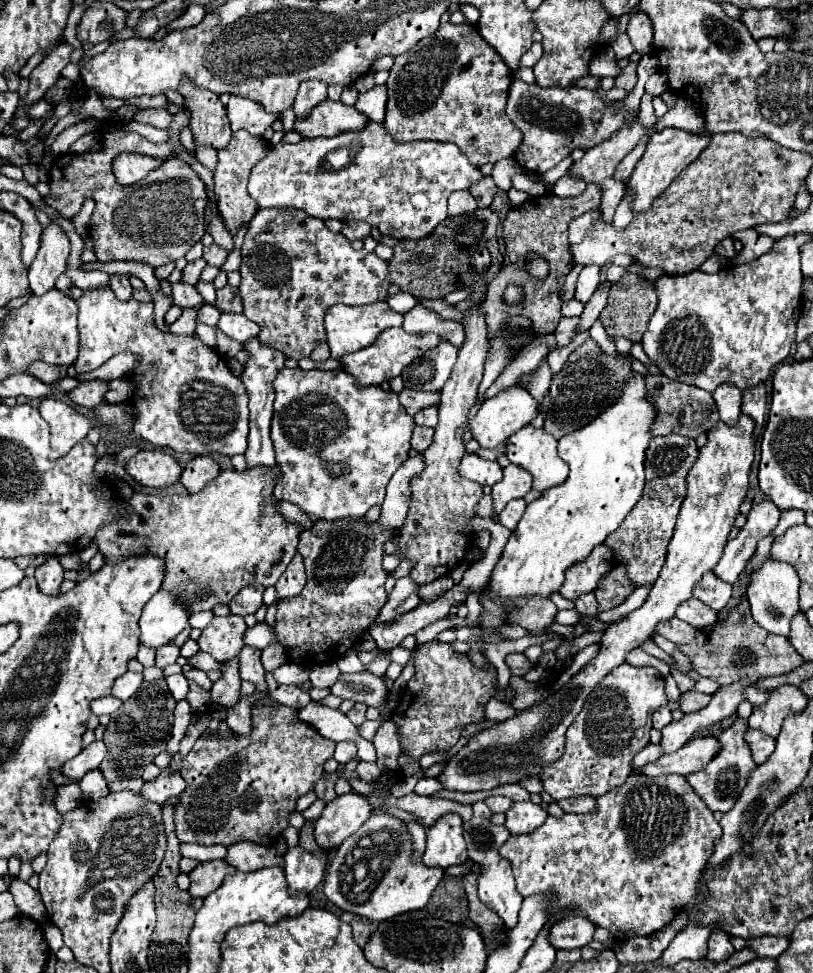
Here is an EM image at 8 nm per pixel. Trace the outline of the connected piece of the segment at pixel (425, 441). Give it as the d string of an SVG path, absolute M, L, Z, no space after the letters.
M414 428L412 448L416 452L424 452L424 446L432 444L432 428Z

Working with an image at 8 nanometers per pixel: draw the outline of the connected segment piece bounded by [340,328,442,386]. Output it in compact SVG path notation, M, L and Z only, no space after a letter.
M388 328L378 336L378 340L370 348L362 348L362 352L354 352L350 356L342 356L340 362L344 364L344 370L350 372L362 386L368 384L382 384L384 380L392 380L398 376L414 358L424 356L430 348L436 348L442 342L442 338L434 332L420 332L420 334L408 334L404 328Z

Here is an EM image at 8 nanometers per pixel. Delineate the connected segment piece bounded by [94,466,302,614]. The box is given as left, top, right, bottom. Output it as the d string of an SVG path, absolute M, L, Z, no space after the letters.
M278 466L266 470L266 468L254 468L254 470L246 470L246 472L236 472L236 470L226 470L226 472L220 472L218 480L214 478L202 492L198 494L186 494L186 496L150 496L150 494L142 494L142 492L134 492L134 496L128 500L128 506L126 506L126 514L128 518L124 520L114 520L110 522L108 526L100 528L98 534L96 534L96 544L98 544L98 550L100 554L104 556L104 562L120 562L120 560L126 560L130 556L140 556L140 554L154 554L154 556L160 556L164 558L166 562L166 568L164 568L164 580L162 580L162 588L164 590L170 590L170 592L176 592L178 596L178 602L188 608L190 614L194 612L200 612L200 610L212 610L216 604L228 604L232 600L234 594L238 594L238 590L242 590L246 584L250 582L258 582L258 584L264 584L264 586L274 586L278 582L278 578L284 574L286 566L290 564L292 556L296 554L296 546L298 546L298 536L302 532L302 528L298 524L290 524L286 522L278 510L276 510L276 500L272 496L272 488L276 484L276 478L278 478Z

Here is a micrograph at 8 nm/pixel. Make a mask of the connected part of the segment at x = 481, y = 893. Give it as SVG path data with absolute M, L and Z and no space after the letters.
M476 802L472 804L472 808L474 808L472 820L464 822L464 840L468 844L468 858L482 868L478 878L478 898L502 918L506 928L514 928L514 924L518 924L518 912L522 908L524 898L518 896L510 864L506 864L502 856L498 856L498 848L510 838L510 832L506 830L506 826L496 826L490 822L492 812L484 802Z

